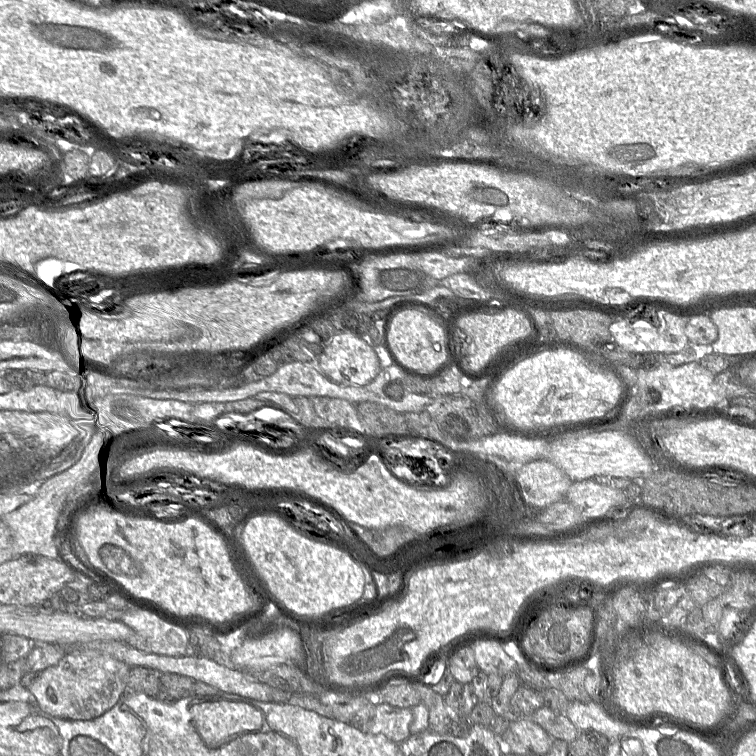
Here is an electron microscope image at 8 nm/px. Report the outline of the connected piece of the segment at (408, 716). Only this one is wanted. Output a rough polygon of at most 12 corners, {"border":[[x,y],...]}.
{"border":[[375,706],[368,732],[400,744],[410,734],[411,708]]}

